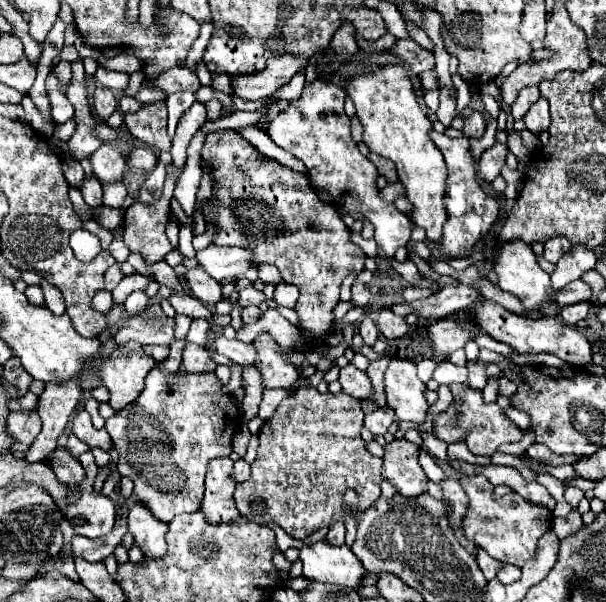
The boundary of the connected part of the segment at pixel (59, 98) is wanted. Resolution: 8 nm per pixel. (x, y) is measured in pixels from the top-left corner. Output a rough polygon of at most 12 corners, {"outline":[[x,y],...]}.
{"outline":[[47,77],[51,117],[59,125],[73,117],[73,105],[59,93],[57,77]]}

